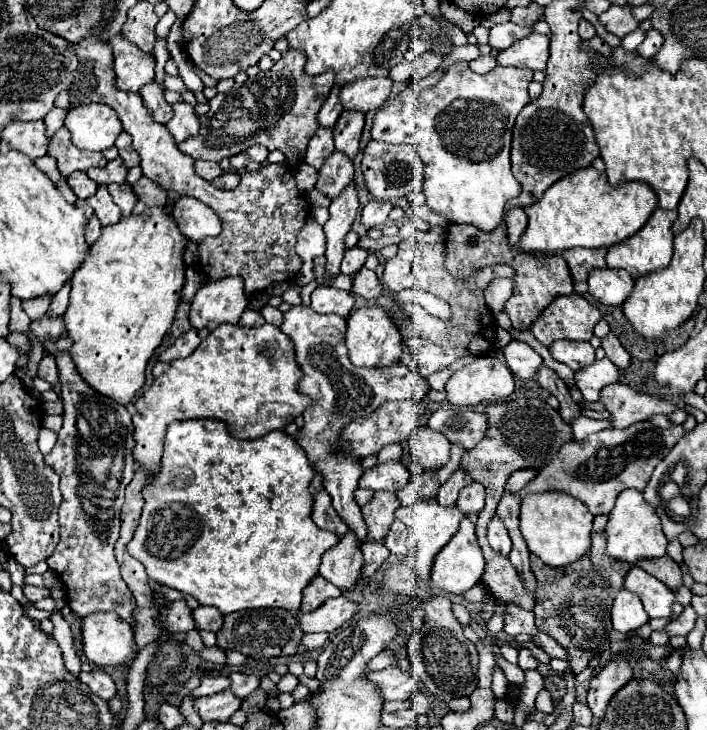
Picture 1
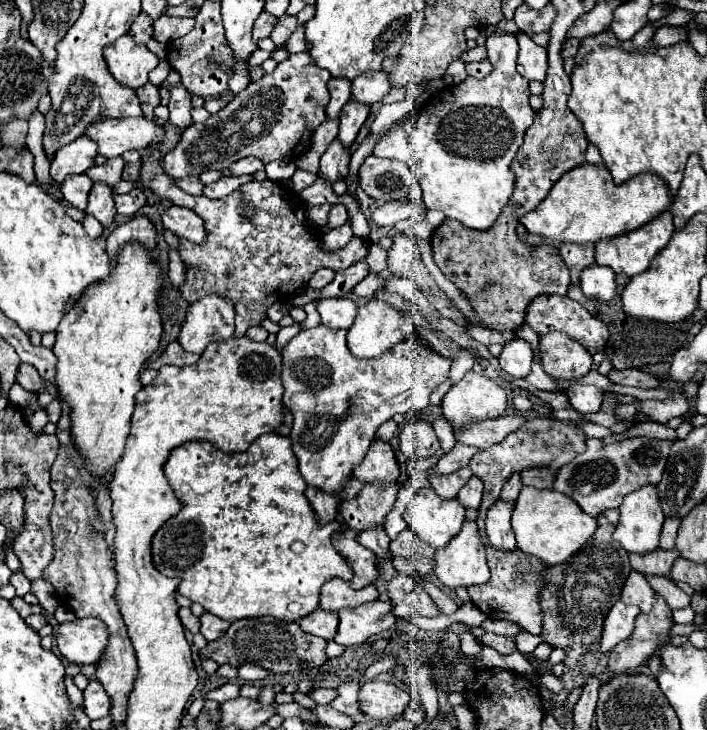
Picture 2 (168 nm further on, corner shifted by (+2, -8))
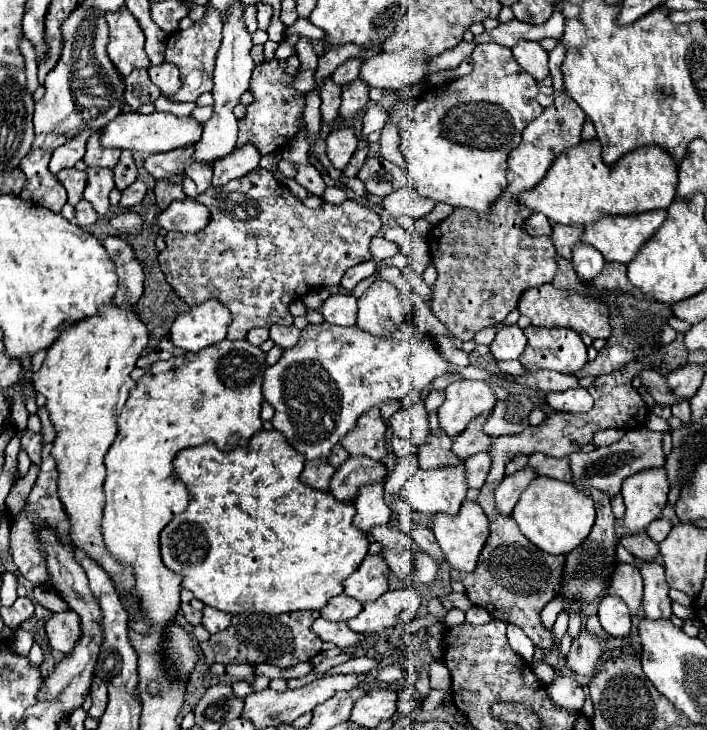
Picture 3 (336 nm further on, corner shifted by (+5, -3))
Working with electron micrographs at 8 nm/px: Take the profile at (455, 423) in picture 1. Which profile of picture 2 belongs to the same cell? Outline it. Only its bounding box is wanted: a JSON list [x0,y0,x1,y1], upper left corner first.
[456,412,526,450]

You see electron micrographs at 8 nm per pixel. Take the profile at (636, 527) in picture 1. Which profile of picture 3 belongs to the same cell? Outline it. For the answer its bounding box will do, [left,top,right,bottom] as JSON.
[621,469,669,535]

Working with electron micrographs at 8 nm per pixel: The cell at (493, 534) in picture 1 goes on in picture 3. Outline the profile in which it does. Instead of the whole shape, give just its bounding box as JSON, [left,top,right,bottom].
[495,467,535,517]

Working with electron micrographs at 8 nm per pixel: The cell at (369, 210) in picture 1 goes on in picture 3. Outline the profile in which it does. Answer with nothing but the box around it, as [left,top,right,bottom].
[381,185,435,219]

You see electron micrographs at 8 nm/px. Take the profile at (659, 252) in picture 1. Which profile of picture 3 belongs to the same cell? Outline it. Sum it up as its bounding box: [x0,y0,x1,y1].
[583,209,667,263]

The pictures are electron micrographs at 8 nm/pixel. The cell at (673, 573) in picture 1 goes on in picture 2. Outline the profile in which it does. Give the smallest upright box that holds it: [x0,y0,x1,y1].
[630,548,676,576]

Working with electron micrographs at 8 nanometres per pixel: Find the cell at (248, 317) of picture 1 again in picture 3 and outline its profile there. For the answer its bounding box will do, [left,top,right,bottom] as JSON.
[247,327,269,345]

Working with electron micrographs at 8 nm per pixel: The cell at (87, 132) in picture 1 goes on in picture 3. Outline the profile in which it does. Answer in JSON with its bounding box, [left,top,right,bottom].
[101,111,203,153]

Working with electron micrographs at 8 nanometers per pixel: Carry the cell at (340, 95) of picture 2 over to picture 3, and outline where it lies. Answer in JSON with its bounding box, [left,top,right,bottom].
[331,59,361,85]

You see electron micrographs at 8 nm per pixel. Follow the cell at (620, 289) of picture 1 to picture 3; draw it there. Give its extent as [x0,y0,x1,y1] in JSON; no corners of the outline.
[571,243,605,283]

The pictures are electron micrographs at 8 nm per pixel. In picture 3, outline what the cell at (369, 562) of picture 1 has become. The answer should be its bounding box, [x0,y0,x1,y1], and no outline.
[353,485,391,535]

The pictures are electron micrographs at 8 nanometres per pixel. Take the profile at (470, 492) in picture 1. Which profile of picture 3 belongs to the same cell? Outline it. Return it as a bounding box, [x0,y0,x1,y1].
[465,453,491,489]

